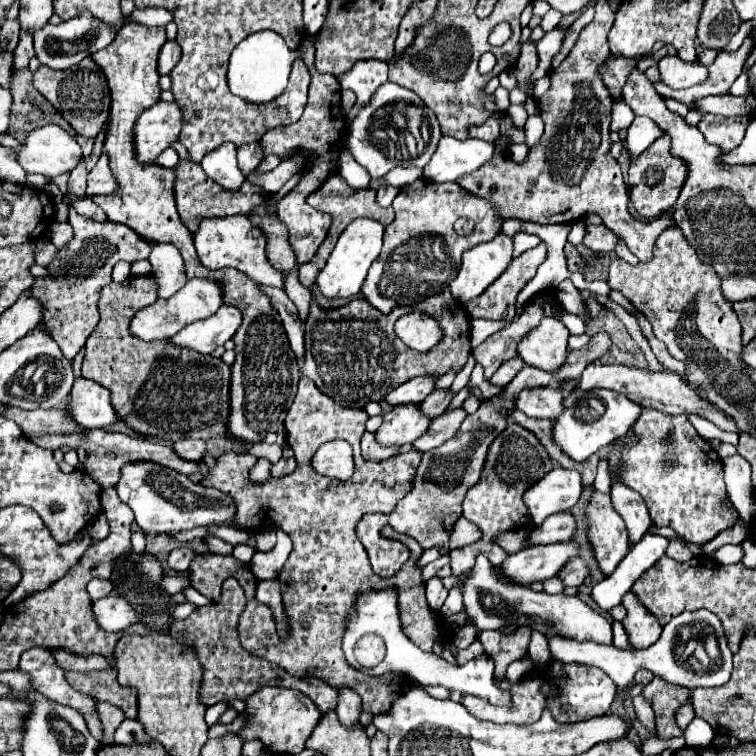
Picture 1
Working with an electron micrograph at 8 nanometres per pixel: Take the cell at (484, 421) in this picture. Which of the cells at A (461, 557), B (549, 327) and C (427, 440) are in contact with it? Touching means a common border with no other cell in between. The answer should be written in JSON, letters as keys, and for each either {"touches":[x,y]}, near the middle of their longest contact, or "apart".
{"A":{"touches":[481,470]},"B":{"touches":[539,368]},"C":{"touches":[447,439]}}

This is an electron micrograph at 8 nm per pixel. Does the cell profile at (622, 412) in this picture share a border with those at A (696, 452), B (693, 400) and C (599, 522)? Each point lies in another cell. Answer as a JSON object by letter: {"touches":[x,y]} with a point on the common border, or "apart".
{"A":{"touches":[636,421]},"B":{"touches":[615,391]},"C":"apart"}

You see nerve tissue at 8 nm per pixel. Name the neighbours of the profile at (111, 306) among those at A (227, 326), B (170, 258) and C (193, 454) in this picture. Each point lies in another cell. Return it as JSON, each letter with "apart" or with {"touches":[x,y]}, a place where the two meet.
{"A":{"touches":[188,349]},"B":{"touches":[157,284]},"C":{"touches":[190,437]}}

